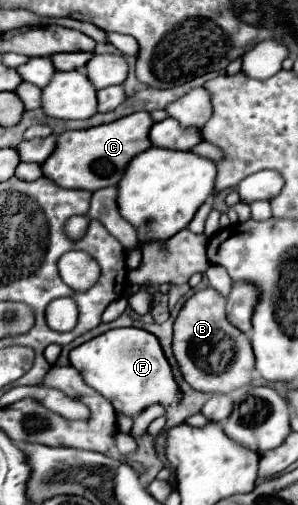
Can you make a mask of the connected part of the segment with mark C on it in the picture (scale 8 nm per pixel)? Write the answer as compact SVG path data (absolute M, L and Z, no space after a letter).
M137 112L111 124L101 124L87 130L63 132L57 140L55 152L43 162L43 174L63 188L79 188L95 192L99 188L117 186L117 182L123 178L127 170L127 164L137 154L151 148L149 140L151 126L153 126L151 114Z

